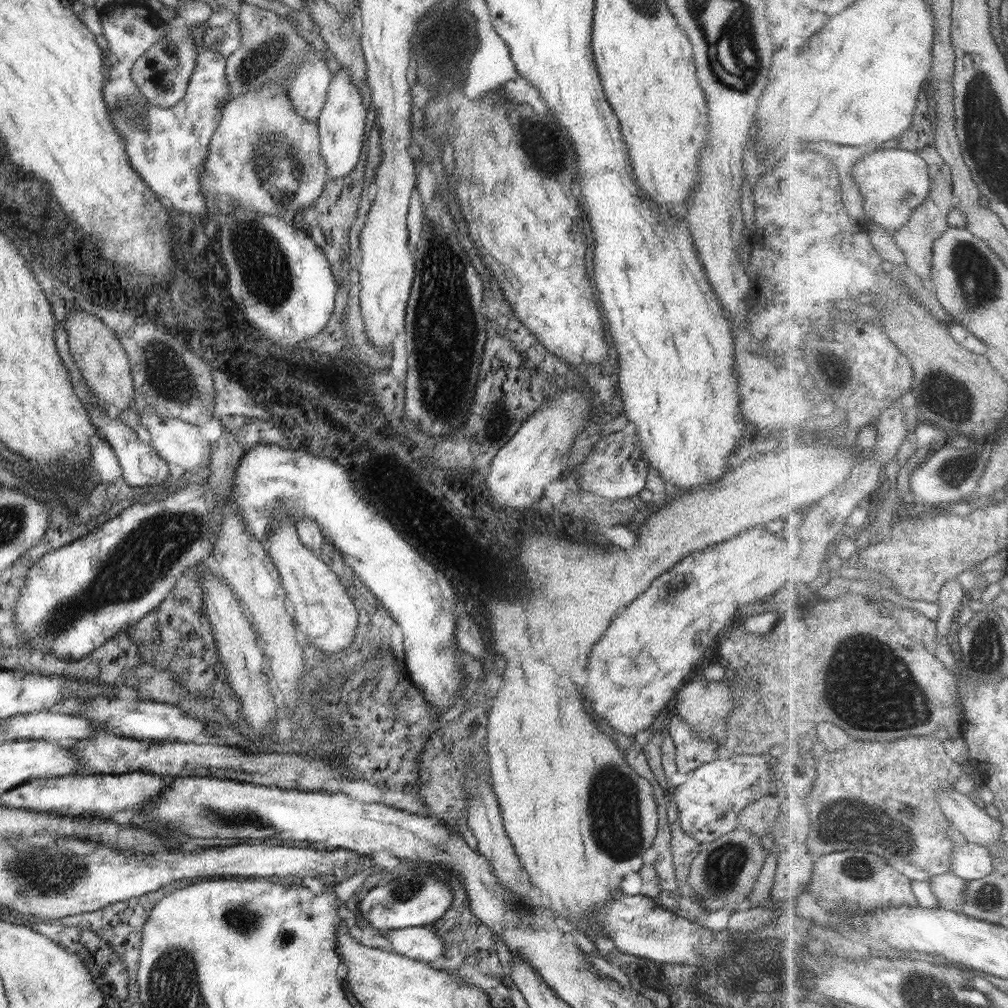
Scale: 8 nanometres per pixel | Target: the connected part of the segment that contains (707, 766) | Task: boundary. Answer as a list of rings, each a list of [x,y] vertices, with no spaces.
[[[770,753],[733,754],[729,759],[714,759],[690,770],[684,784],[672,788],[679,810],[681,827],[699,843],[709,843],[739,826],[739,814],[750,803],[770,795],[774,766],[778,758]]]

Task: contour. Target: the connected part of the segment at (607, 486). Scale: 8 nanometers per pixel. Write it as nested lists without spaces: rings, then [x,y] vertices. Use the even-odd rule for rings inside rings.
[[[628,422],[622,430],[606,435],[595,443],[592,450],[586,450],[577,465],[571,466],[578,490],[584,490],[589,495],[598,494],[610,501],[637,499],[639,492],[646,486],[649,462],[642,454],[636,425]]]

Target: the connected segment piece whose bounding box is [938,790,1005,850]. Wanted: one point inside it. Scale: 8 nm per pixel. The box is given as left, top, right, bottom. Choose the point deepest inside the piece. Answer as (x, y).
(971, 821)

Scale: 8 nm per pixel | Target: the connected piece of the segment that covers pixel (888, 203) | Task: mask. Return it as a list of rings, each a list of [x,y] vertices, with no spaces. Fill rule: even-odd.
[[[873,150],[854,166],[854,180],[866,199],[868,222],[898,232],[910,223],[917,210],[929,200],[934,186],[930,182],[929,163],[911,150]]]

